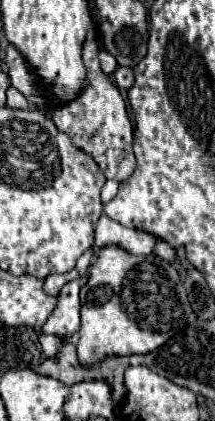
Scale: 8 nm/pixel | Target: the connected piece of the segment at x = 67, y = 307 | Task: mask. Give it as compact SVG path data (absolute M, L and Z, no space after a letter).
M78 278L68 284L58 294L58 306L44 324L46 334L56 334L60 338L70 338L80 328L80 288L88 278Z

